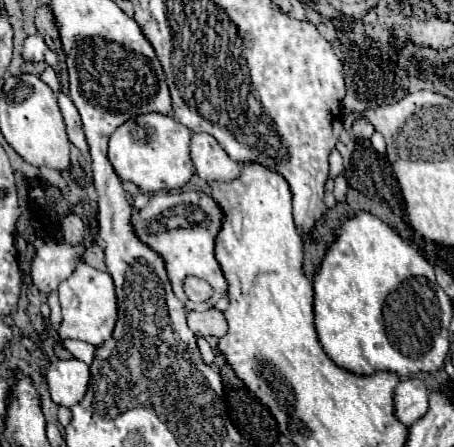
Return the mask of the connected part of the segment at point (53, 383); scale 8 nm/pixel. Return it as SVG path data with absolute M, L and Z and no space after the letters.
M77 358L55 360L47 368L47 384L55 404L71 408L77 404L85 392L89 382L89 366Z

